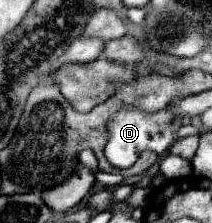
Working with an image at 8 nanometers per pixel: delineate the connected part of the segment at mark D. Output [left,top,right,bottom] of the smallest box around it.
[105,110,175,168]

